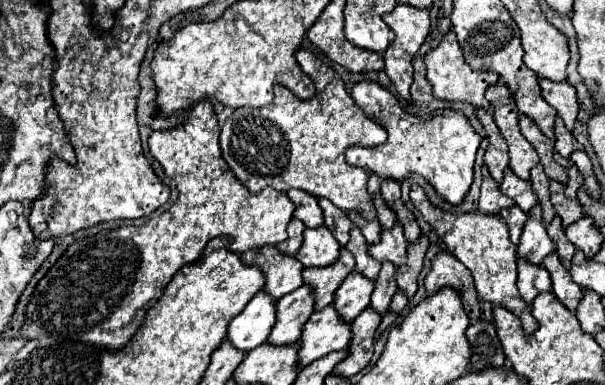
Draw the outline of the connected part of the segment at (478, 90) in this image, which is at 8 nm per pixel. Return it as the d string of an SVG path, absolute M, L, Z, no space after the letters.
M448 31L444 35L444 39L440 41L440 45L436 49L430 49L424 55L424 63L428 69L428 81L432 83L434 89L434 97L436 99L448 99L448 101L466 101L472 103L474 107L482 107L482 109L490 109L490 103L486 101L484 93L490 85L494 85L498 81L496 73L490 71L476 71L472 69L466 61L464 61L464 53L456 41L454 31Z

